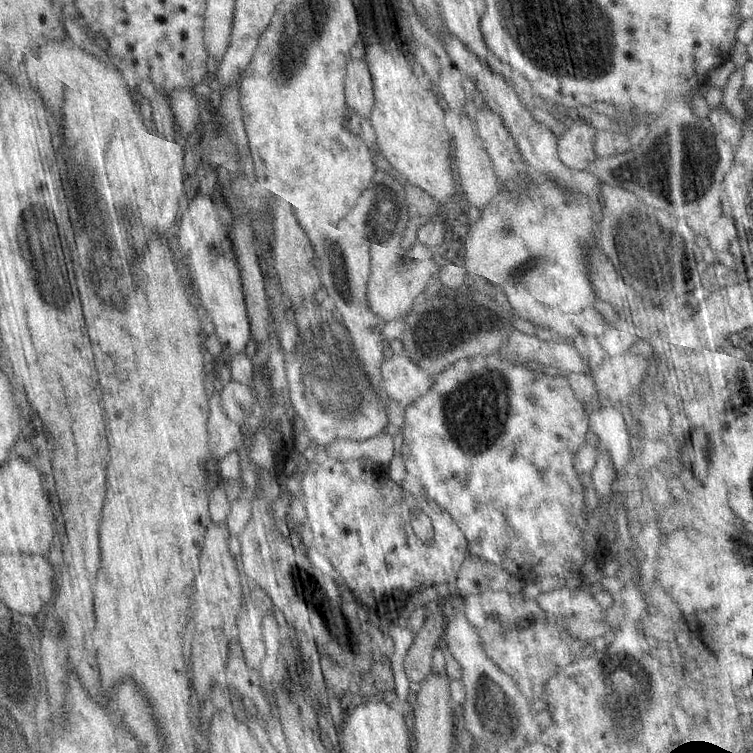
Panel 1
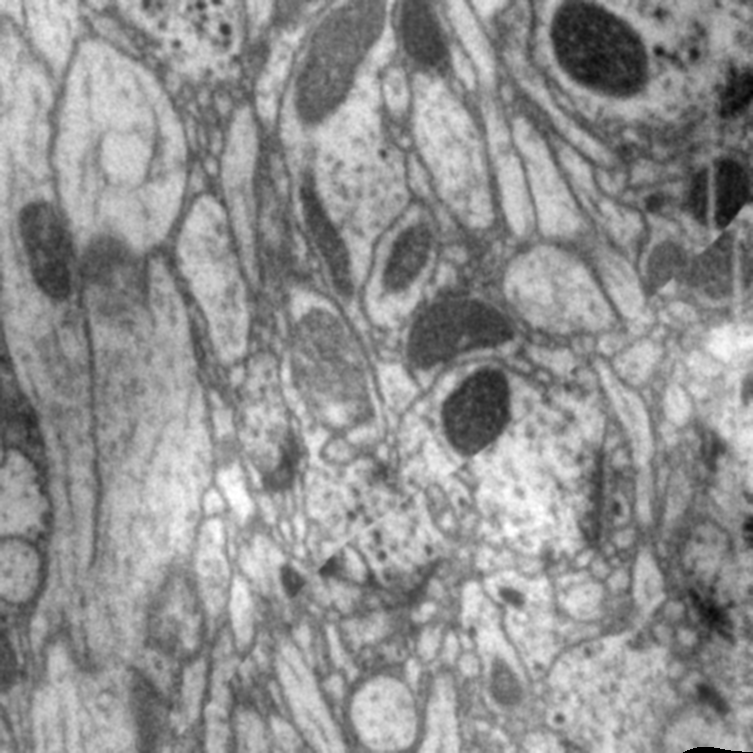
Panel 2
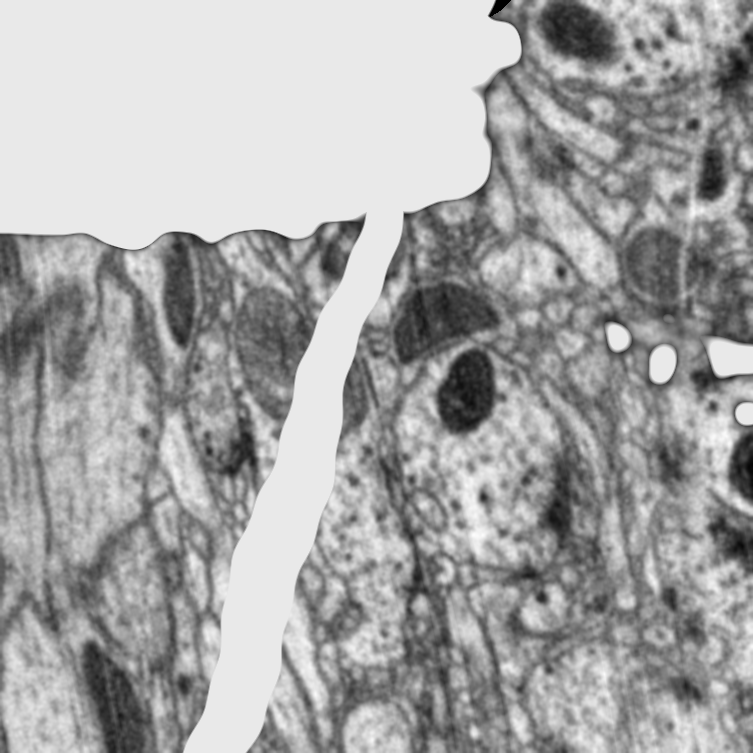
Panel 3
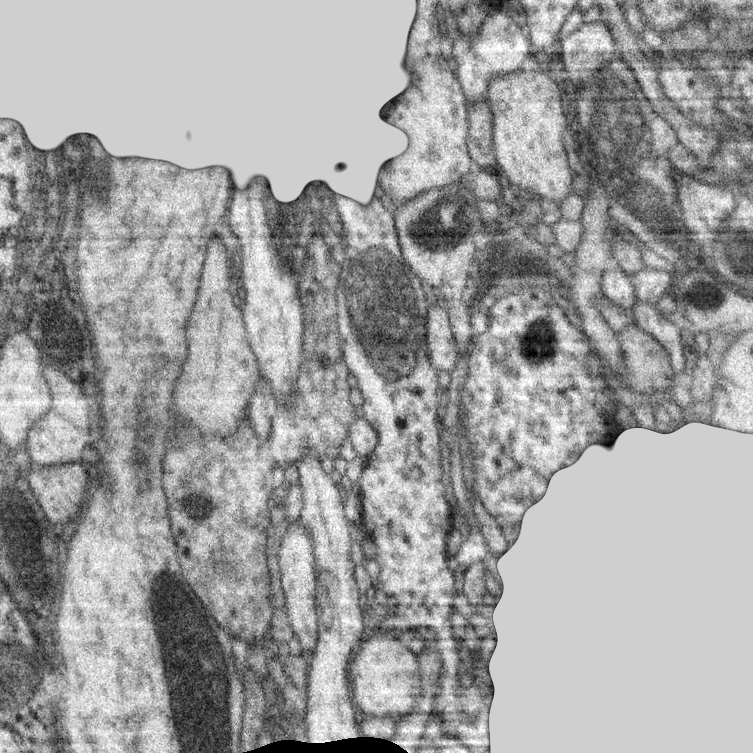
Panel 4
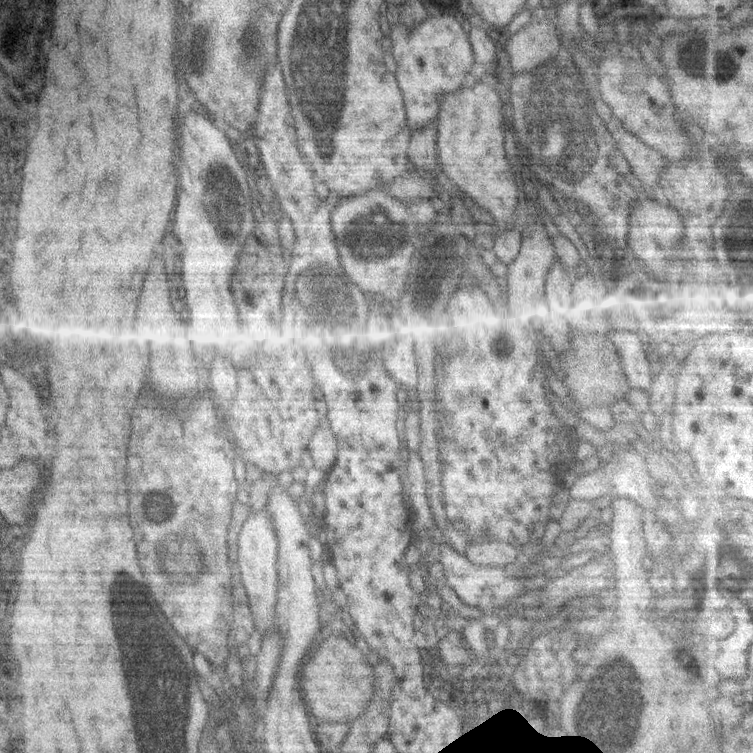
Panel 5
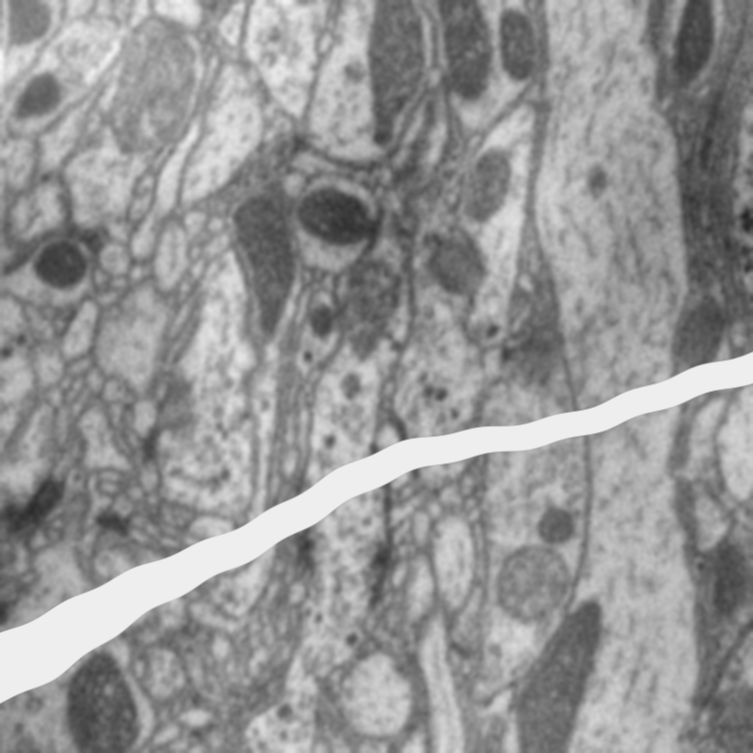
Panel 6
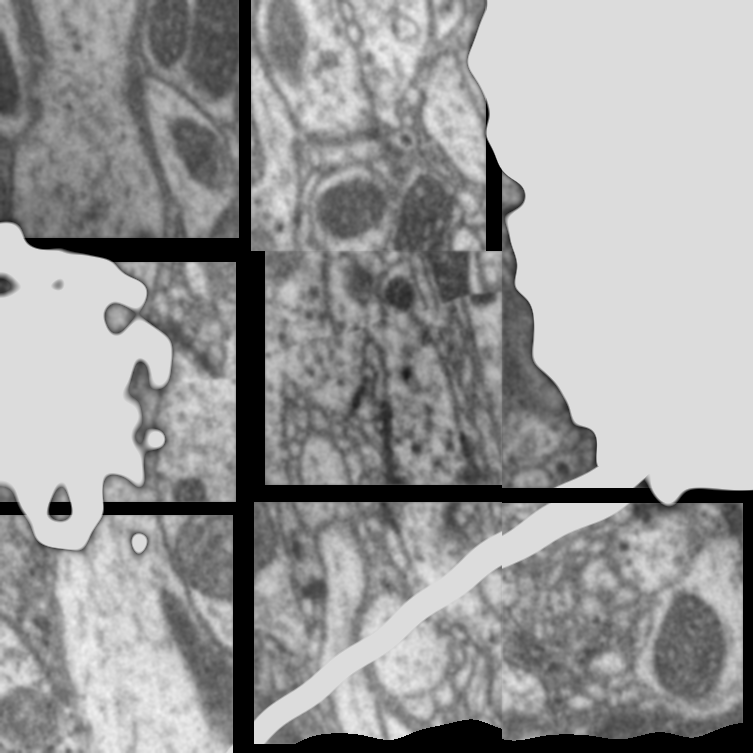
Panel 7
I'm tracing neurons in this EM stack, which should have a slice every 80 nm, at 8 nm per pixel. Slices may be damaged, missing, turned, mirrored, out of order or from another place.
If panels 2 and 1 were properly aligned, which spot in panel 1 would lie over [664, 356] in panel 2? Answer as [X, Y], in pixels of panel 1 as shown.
[642, 373]

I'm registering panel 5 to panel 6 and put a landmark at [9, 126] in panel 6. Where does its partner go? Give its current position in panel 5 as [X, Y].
[699, 164]

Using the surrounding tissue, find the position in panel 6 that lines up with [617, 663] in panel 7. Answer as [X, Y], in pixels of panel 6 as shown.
[172, 712]

